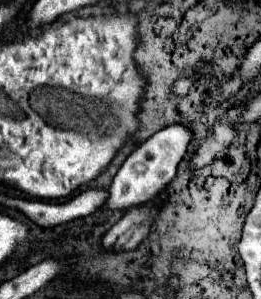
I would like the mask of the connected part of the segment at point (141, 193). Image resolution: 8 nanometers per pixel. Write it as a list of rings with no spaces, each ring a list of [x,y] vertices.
[[[171,124],[171,126],[155,132],[143,144],[139,144],[127,156],[127,160],[123,162],[123,166],[115,174],[115,178],[109,186],[109,198],[107,198],[105,206],[111,210],[123,210],[123,208],[131,208],[131,206],[149,202],[155,196],[159,196],[167,188],[167,184],[175,178],[177,166],[183,160],[187,146],[193,140],[193,136],[195,136],[195,130],[191,126]]]

